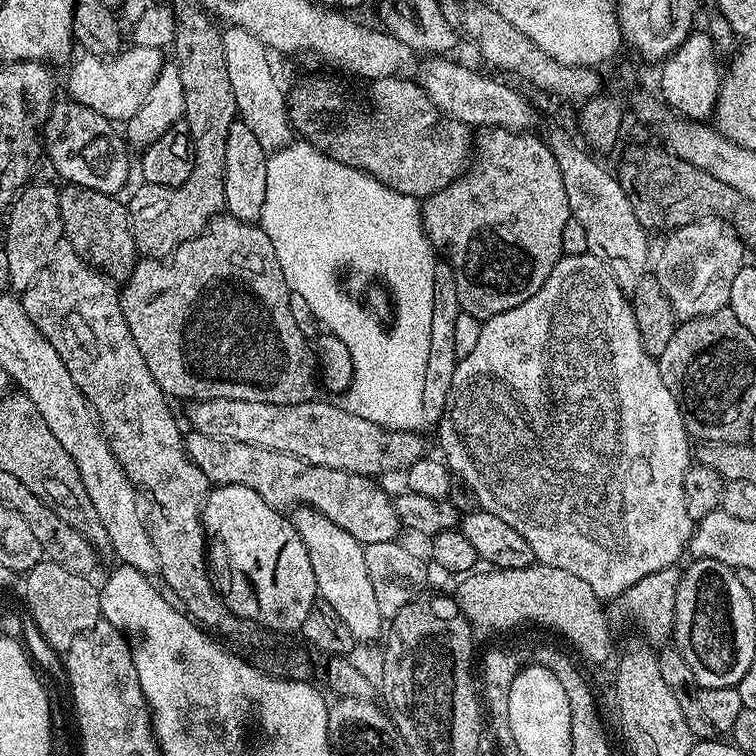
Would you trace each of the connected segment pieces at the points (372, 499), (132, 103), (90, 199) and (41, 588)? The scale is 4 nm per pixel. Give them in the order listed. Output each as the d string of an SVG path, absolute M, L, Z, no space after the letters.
M195 430L185 435L184 448L213 485L250 486L254 494L281 510L295 510L301 506L312 508L330 518L334 526L346 530L346 534L353 536L359 544L390 542L402 532L393 497L388 497L373 477L314 466L285 452L246 442L210 438L210 434Z
M128 46L111 58L81 55L81 60L68 76L67 95L76 103L102 114L107 120L126 122L142 106L142 102L146 102L150 88L164 69L164 55L161 49L150 46Z
M68 184L59 189L58 210L62 218L63 239L92 267L123 282L132 273L138 253L134 246L134 234L128 221L128 205L123 199L107 196L98 190Z
M47 558L23 573L24 604L28 607L27 619L32 619L40 636L59 654L67 654L76 639L101 623L100 593L97 585L91 584L88 576L79 576L66 566L58 566Z

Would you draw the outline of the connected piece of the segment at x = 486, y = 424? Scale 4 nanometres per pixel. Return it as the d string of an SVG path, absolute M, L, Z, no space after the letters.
M591 254L561 256L560 261L554 266L554 270L550 270L550 278L546 278L546 282L542 282L542 290L538 290L538 294L534 294L534 298L526 298L526 302L522 302L522 306L514 306L514 310L506 310L502 314L496 314L494 318L483 321L482 334L478 334L478 343L474 345L474 350L470 350L470 354L459 357L456 361L454 382L450 382L450 398L446 398L446 415L440 419L438 431L440 431L440 448L444 451L442 453L444 463L455 475L464 477L467 484L474 490L480 508L490 514L498 514L498 518L502 518L502 522L506 522L506 526L514 526L514 530L518 530L518 534L522 534L522 538L526 538L526 542L530 542L532 555L539 563L558 566L558 570L570 570L570 574L578 574L578 578L583 578L590 585L590 590L594 590L594 594L601 602L615 601L627 588L634 586L634 582L646 578L646 574L654 574L658 570L666 570L681 563L680 555L685 555L694 529L694 521L686 510L686 498L684 497L684 479L688 469L694 464L694 444L688 435L684 425L684 416L680 413L680 407L674 394L670 394L670 390L666 390L666 382L662 382L659 363L648 353L646 346L642 346L642 334L638 334L638 322L632 313L632 305L625 289L621 288L619 282L608 273L608 269L600 263L597 256Z

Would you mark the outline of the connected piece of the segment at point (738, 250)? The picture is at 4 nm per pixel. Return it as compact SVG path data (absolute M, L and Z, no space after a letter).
M703 220L669 231L667 236L668 241L660 248L660 257L657 260L655 257L654 275L666 298L670 298L677 321L696 320L699 316L725 311L730 298L730 285L734 283L738 270L746 264L746 245L741 242L740 235L725 220Z

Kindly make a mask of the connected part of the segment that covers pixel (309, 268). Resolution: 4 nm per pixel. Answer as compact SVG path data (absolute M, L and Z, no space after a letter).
M293 142L268 157L266 202L262 206L258 223L278 254L278 266L282 266L288 291L302 294L309 302L310 309L317 315L317 321L321 326L331 335L346 342L352 359L352 384L348 391L343 393L342 400L348 411L358 414L358 418L366 418L366 422L374 422L382 428L389 428L391 432L415 432L425 427L422 414L422 385L426 374L426 361L430 354L430 317L434 311L434 266L438 262L438 253L428 240L428 235L424 233L424 223L420 217L421 207L421 201L417 197L398 194L398 190L390 190L390 186L386 186L373 176L368 176L337 160L331 160L307 142Z

